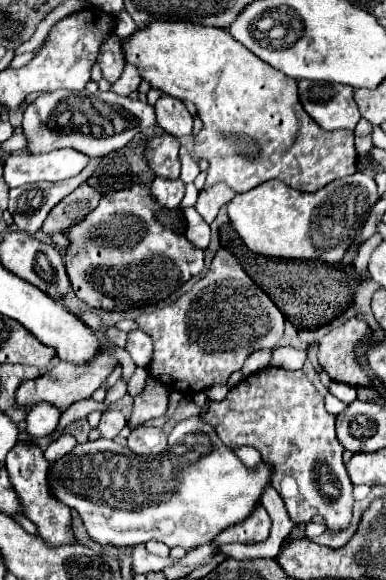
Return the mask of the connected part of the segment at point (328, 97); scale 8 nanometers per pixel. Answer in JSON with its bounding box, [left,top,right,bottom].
[298,81,360,131]

